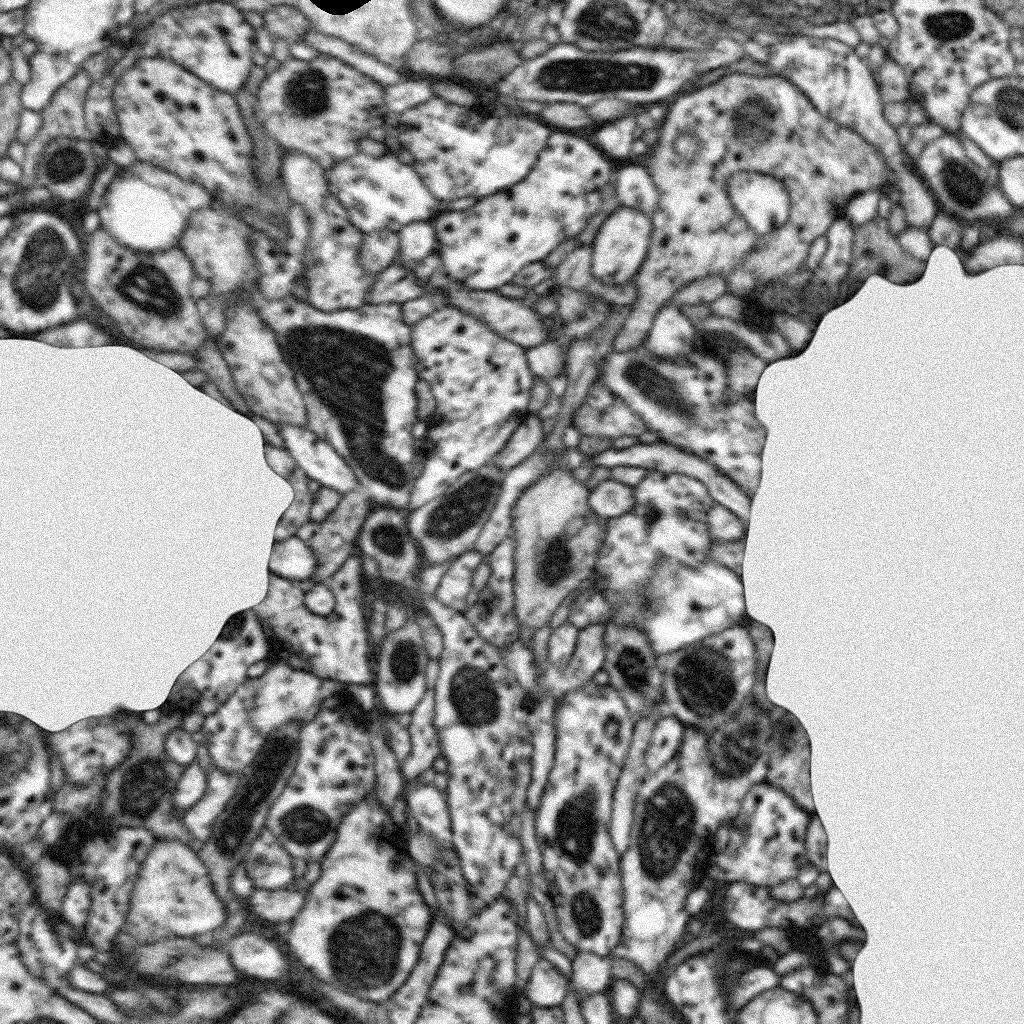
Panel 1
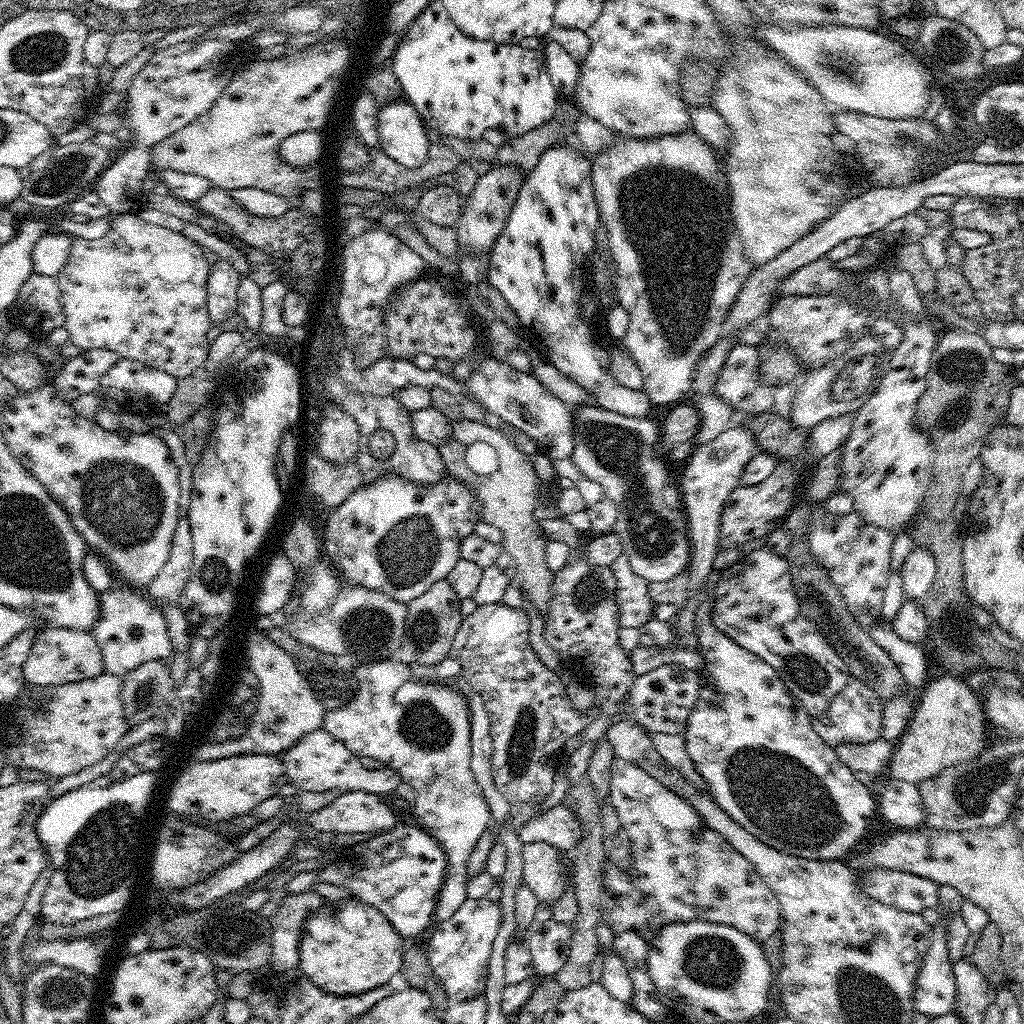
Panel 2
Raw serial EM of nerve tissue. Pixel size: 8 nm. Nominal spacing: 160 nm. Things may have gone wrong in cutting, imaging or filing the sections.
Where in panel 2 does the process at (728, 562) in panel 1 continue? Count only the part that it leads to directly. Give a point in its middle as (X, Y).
(333, 484)

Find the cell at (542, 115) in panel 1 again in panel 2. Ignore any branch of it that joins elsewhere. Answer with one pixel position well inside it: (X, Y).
(400, 15)

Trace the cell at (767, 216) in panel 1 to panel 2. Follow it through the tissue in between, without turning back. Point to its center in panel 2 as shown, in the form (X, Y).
(308, 149)

